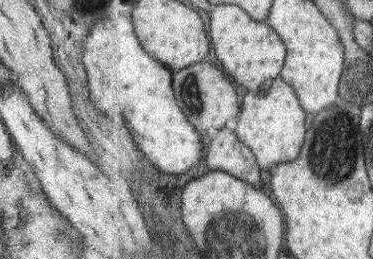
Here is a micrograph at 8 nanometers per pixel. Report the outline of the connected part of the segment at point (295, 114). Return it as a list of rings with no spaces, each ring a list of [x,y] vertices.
[[[282,76],[275,80],[273,92],[267,96],[249,94],[245,96],[245,112],[237,123],[235,132],[257,153],[257,160],[263,166],[263,172],[268,173],[271,168],[284,162],[297,160],[305,148],[309,136],[309,112],[301,101],[297,89]]]

